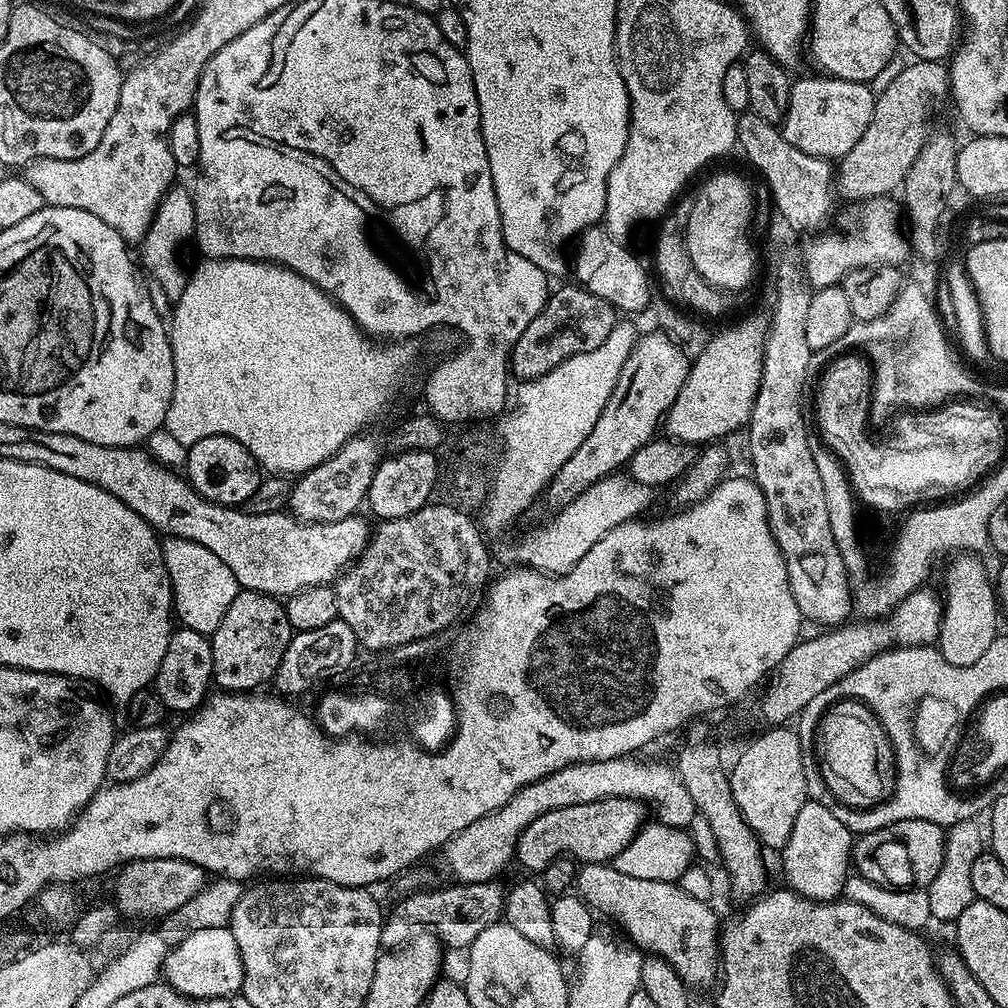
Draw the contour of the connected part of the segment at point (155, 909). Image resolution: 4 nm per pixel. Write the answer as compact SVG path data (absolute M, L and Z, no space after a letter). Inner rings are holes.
M146 858L129 860L115 873L116 897L114 903L121 917L133 916L136 920L152 920L169 916L204 889L204 869L178 858Z

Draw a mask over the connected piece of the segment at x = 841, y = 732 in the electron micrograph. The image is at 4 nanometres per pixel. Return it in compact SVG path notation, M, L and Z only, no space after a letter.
M838 700L822 712L817 722L814 760L834 799L848 808L874 809L890 799L895 790L896 758L891 740L882 722L860 700Z

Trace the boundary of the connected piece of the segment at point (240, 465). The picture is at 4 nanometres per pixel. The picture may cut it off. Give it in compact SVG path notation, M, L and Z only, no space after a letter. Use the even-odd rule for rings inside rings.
M211 436L194 442L188 448L186 479L199 496L213 500L216 504L242 506L258 490L262 479L262 469L256 459L238 442L229 436Z

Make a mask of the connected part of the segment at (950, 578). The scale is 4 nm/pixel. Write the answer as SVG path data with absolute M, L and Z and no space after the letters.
M956 554L944 572L944 588L948 591L942 600L940 617L940 639L938 647L942 658L959 668L970 666L990 650L990 642L998 635L996 616L998 617L998 596L994 584L988 581L985 562L976 554Z

